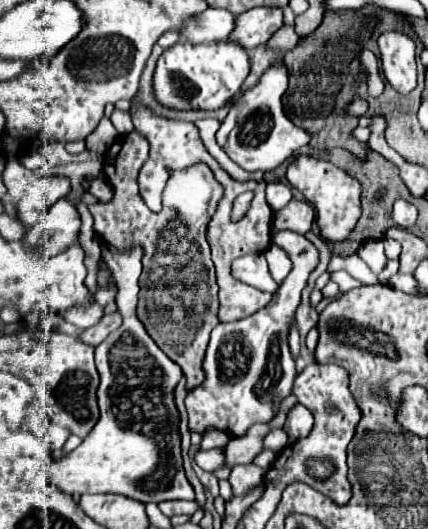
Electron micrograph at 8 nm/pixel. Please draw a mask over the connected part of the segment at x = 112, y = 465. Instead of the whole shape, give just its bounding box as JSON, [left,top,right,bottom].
[47,244,195,504]

